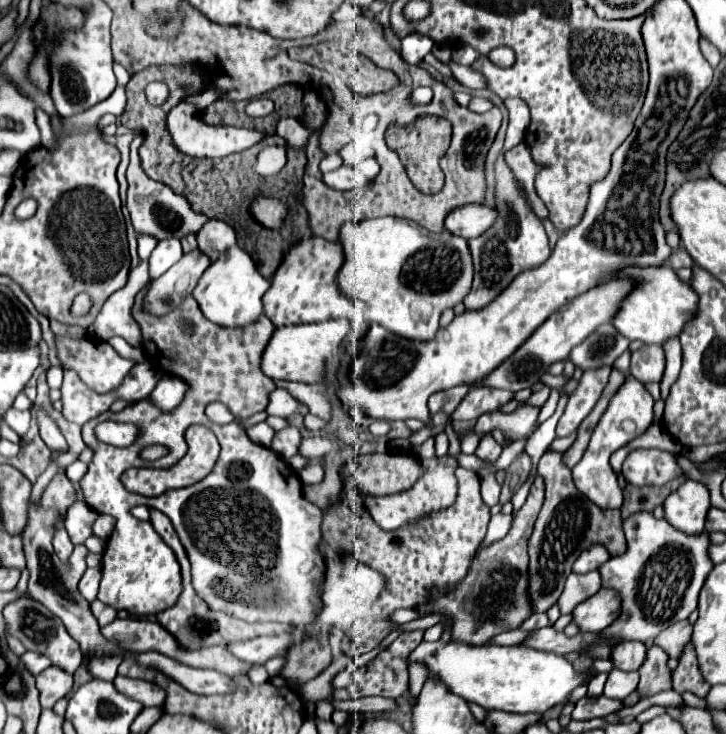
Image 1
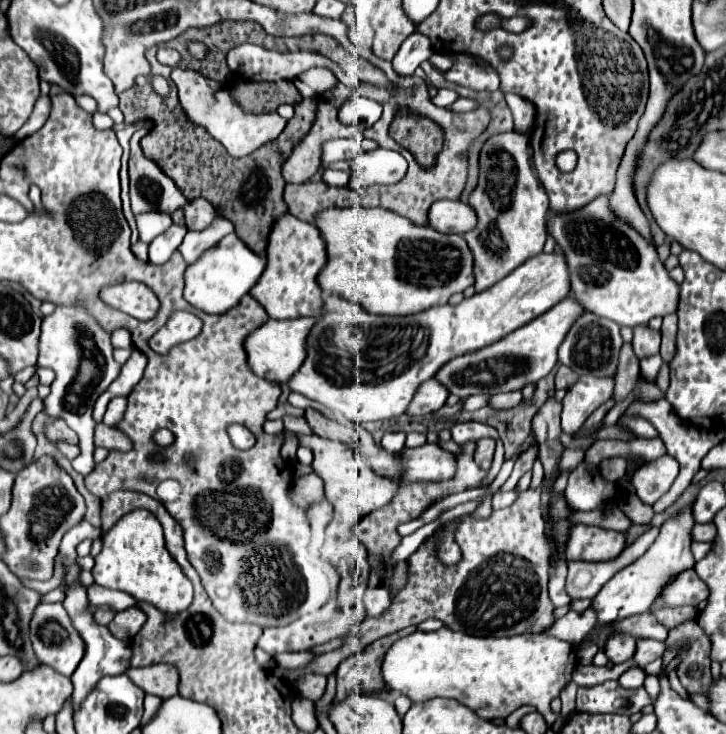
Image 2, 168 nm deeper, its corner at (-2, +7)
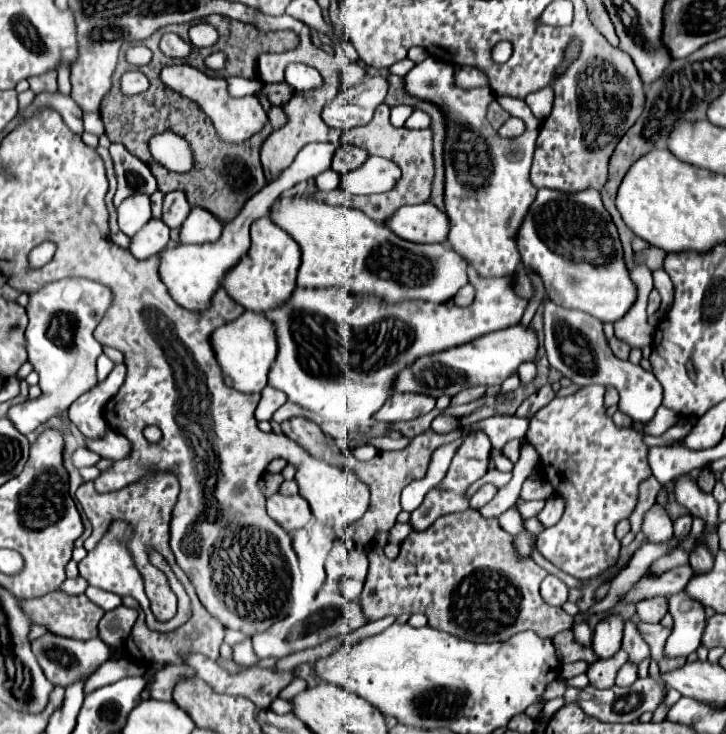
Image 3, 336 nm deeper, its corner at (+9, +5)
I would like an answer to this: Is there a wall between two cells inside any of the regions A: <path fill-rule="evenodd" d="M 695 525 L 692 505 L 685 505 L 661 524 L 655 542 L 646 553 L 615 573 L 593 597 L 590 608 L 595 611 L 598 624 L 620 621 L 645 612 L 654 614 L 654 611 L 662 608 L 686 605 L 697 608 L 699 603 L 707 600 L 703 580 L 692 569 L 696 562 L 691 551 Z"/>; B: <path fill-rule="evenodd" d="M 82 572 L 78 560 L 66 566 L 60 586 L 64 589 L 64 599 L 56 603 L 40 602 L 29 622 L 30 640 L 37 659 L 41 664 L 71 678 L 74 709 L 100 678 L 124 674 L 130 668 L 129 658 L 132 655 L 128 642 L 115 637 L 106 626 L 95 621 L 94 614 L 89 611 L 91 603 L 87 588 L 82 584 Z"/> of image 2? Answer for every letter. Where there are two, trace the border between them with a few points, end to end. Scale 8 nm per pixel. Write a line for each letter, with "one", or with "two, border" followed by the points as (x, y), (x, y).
A: two, border (691, 568), (683, 569), (671, 576), (659, 590), (648, 611)
B: two, border (62, 602), (61, 604), (70, 619), (71, 626), (83, 642), (83, 655), (70, 677)

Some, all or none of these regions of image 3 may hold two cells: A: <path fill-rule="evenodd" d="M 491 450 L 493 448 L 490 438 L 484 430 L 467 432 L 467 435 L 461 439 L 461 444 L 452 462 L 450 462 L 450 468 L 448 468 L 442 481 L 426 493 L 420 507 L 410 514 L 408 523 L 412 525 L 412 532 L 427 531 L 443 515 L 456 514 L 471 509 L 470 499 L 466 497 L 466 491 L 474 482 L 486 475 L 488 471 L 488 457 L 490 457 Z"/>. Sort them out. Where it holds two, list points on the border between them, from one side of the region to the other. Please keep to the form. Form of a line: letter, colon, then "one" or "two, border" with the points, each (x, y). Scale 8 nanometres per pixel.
A: one

